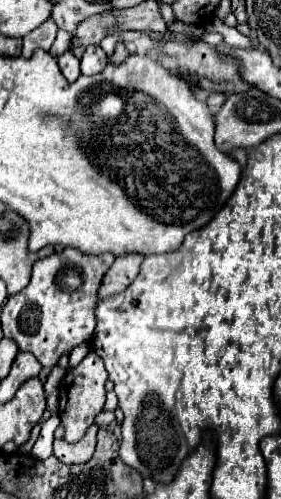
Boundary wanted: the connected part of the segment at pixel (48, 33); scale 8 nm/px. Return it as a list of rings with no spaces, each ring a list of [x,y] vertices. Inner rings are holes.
[[[51,18],[45,20],[39,28],[35,28],[33,32],[29,32],[23,38],[23,56],[29,58],[29,54],[33,54],[35,48],[49,50],[51,44],[53,44],[53,40],[55,40],[55,34],[57,34],[57,24]]]

